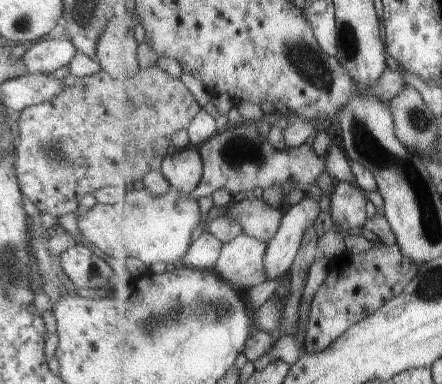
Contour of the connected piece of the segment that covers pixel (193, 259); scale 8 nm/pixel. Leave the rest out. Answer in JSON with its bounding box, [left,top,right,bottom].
[180,230,225,269]

